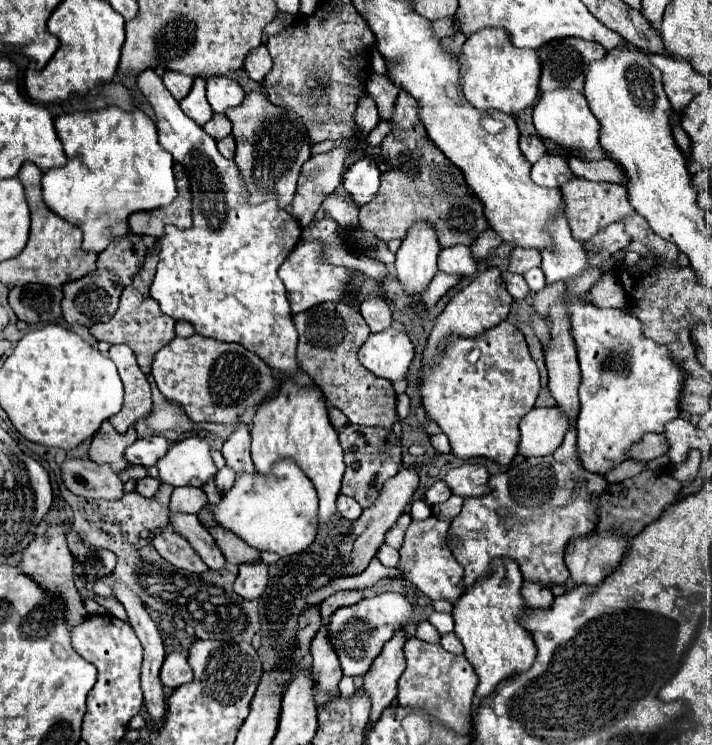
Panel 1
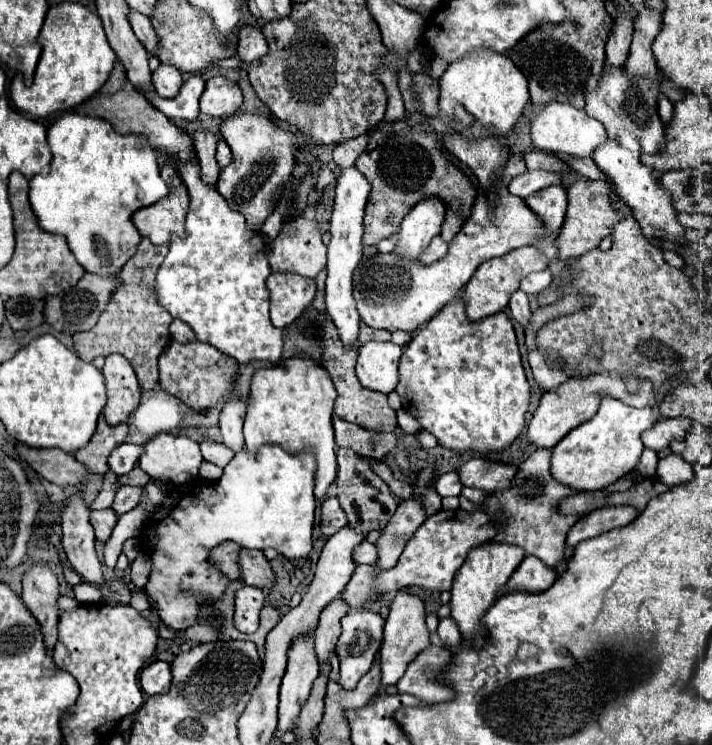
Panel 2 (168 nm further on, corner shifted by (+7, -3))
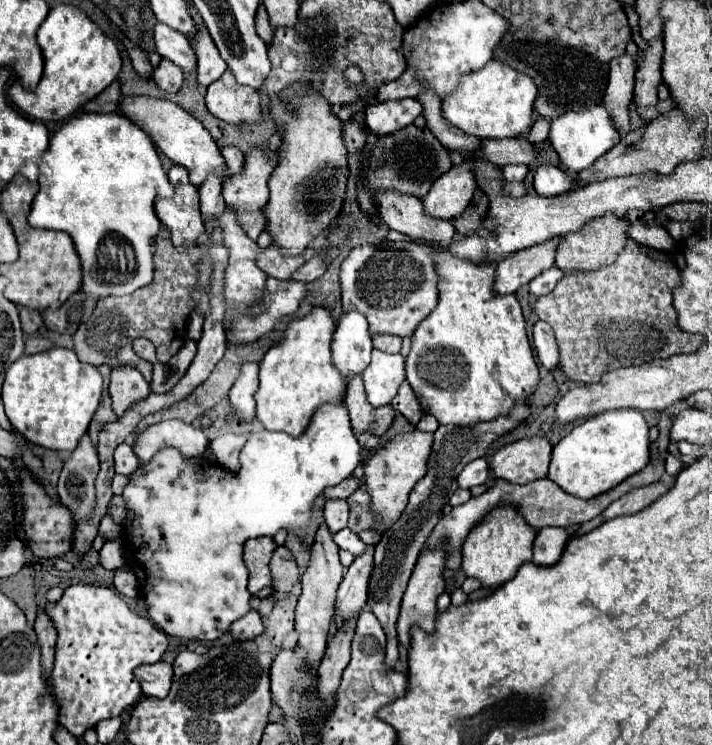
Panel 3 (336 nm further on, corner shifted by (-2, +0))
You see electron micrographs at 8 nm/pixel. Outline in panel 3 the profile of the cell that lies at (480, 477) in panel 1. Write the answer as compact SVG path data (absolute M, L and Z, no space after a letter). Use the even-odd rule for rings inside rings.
M534 436L500 448L492 456L490 468L496 478L514 484L528 484L548 474L550 458L552 458L550 440L544 436Z

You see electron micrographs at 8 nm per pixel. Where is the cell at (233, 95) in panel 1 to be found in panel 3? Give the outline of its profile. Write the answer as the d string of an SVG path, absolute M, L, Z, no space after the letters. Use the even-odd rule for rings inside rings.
M226 70L206 92L208 110L230 124L258 124L262 120L260 96L250 86L240 86Z

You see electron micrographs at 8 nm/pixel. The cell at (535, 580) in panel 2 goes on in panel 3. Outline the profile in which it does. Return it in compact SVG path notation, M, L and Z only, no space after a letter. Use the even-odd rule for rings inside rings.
M546 526L538 530L534 540L534 564L540 566L552 566L562 556L562 550L568 542L568 532L564 528L552 528Z

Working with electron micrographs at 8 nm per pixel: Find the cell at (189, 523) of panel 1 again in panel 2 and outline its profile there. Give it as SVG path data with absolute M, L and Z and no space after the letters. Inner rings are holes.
M227 541L227 543L213 547L213 551L209 553L209 559L227 579L239 579L239 567L237 567L239 551L241 547L237 543Z

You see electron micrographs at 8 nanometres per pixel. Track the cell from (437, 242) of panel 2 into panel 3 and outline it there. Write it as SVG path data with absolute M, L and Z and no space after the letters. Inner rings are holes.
M380 190L374 196L374 204L390 230L398 230L410 238L422 238L448 248L456 234L450 220L438 220L424 212L422 198L394 190Z

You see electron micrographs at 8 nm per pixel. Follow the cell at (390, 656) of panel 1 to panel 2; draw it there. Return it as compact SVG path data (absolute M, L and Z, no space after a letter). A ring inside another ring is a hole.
M399 591L393 605L389 607L387 623L385 623L385 635L383 635L383 645L381 645L381 685L377 693L383 693L389 685L395 685L403 673L407 671L409 661L417 655L417 651L423 651L429 647L429 631L425 627L425 609L423 601L415 595L409 595L405 591Z

